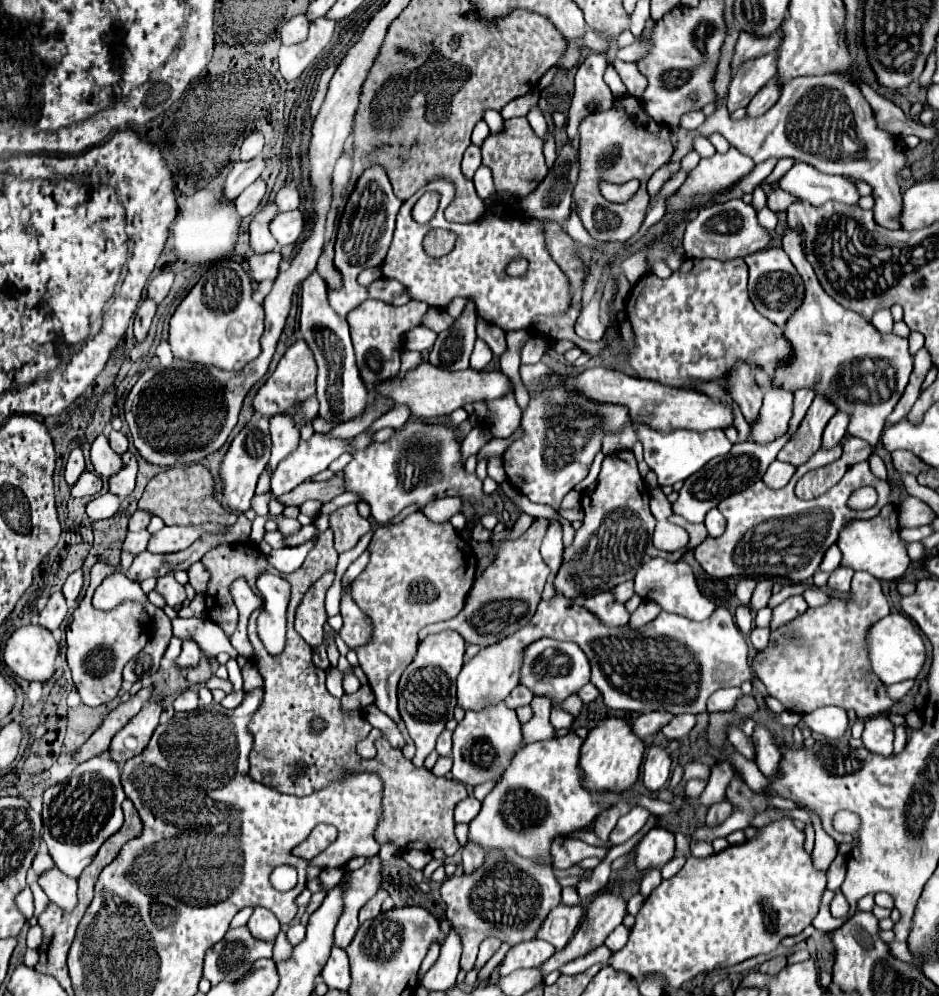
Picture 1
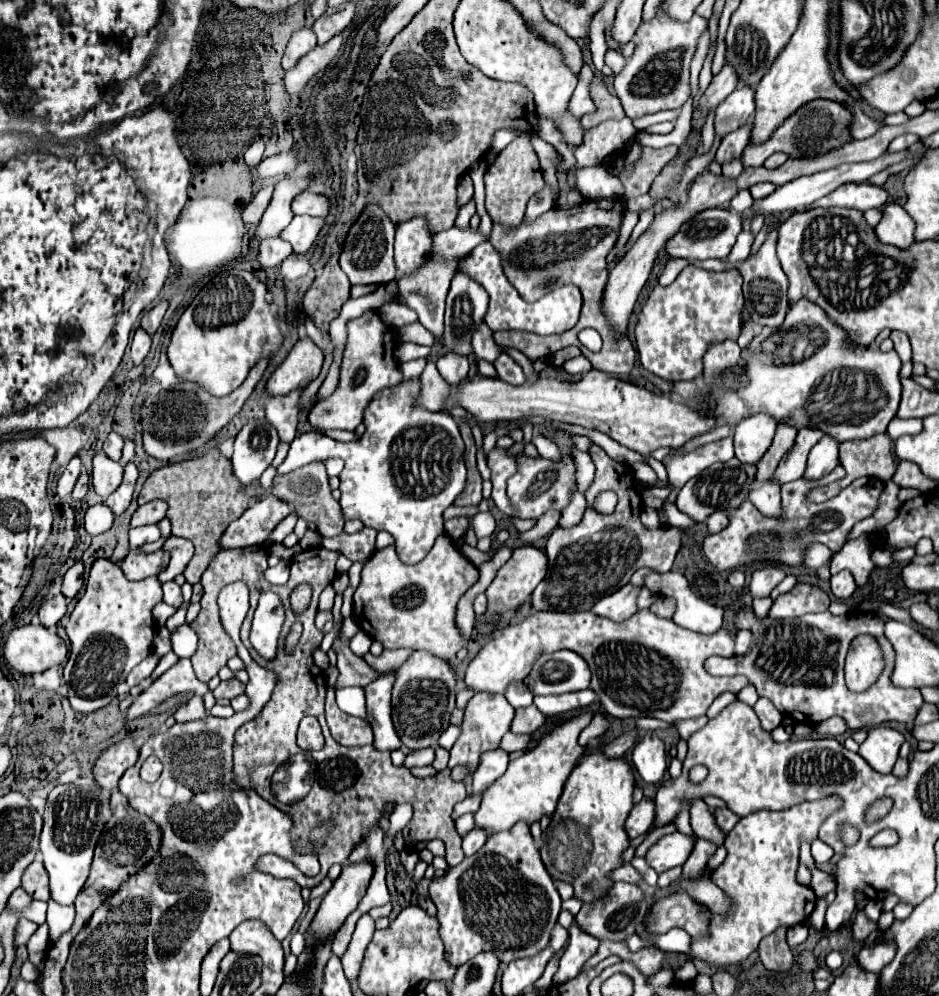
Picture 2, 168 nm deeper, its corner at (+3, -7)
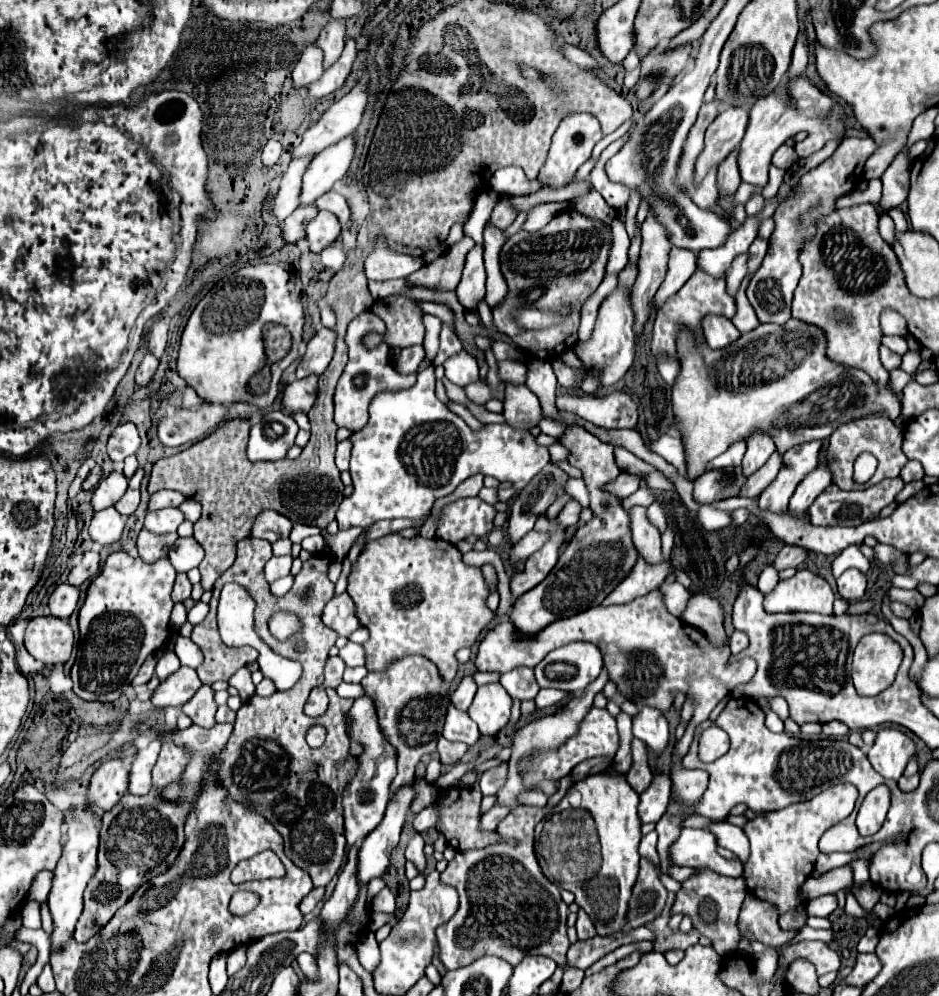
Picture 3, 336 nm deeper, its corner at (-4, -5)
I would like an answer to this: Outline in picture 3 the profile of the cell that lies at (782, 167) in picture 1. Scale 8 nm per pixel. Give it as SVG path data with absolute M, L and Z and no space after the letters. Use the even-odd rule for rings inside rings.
M804 74L794 80L786 78L772 94L764 96L752 106L750 126L746 128L744 140L740 144L740 154L738 154L738 168L740 168L742 182L764 188L768 184L768 166L772 154L776 152L778 146L782 146L788 138L798 134L800 130L806 130L808 136L804 141L795 144L799 158L808 157L822 150L830 140L842 142L848 132L844 108L830 96L822 94L822 90L818 90L818 86L812 84ZM826 114L830 114L830 120L822 120Z

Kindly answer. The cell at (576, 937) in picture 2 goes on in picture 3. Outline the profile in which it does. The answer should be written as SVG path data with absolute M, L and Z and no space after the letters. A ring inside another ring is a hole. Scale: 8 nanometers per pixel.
M580 910L580 912L578 912L576 930L578 930L578 940L588 940L588 938L594 938L594 936L596 936L594 922L590 920L590 916L588 916L584 910Z

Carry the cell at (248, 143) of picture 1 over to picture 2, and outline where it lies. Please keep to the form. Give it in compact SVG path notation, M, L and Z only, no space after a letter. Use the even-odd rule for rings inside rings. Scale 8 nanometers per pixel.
M261 140L253 142L253 144L249 146L249 150L245 152L245 162L247 162L247 166L255 168L255 166L263 160L263 150L265 150L265 144L263 144Z

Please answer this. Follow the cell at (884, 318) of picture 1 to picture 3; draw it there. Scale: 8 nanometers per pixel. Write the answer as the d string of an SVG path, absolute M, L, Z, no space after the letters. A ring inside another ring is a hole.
M884 336L882 338L882 344L886 344L896 354L906 354L906 350L908 350L906 340L902 336Z

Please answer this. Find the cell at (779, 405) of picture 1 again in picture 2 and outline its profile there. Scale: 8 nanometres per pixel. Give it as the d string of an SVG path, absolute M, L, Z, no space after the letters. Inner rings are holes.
M755 414L735 428L735 458L743 464L757 464L771 446L777 422L773 416Z

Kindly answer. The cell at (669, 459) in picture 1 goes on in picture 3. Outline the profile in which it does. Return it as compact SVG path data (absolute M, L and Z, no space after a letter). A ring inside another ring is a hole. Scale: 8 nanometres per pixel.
M738 440L734 442L724 454L720 454L718 458L714 458L712 462L708 462L706 470L714 470L714 468L728 468L728 466L740 466L742 464L742 456L746 452L746 442Z

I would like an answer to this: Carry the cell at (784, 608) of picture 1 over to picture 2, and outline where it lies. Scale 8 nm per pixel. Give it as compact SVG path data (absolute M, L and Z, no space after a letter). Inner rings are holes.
M797 582L789 592L777 596L769 610L771 618L799 618L809 612L825 612L829 608L825 590L813 584Z

